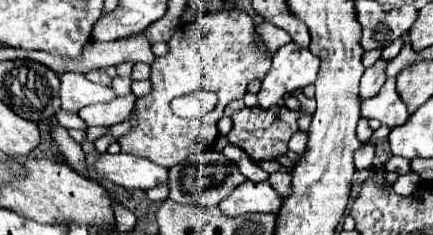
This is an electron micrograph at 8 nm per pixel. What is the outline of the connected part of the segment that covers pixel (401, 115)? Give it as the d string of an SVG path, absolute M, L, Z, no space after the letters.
M387 78L383 88L375 98L369 98L369 102L361 104L361 116L363 118L377 118L381 124L387 126L401 126L409 120L409 108L403 102L403 98L395 90L395 78Z

